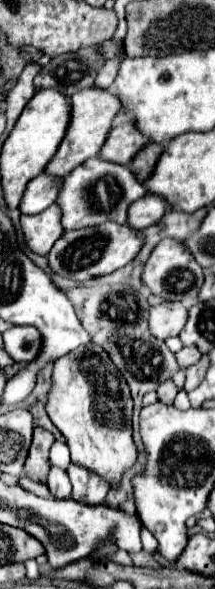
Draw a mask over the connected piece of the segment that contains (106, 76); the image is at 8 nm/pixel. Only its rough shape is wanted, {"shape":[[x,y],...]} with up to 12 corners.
{"shape":[[120,51],[98,71],[94,87],[110,89],[116,77],[116,65],[124,57]]}

